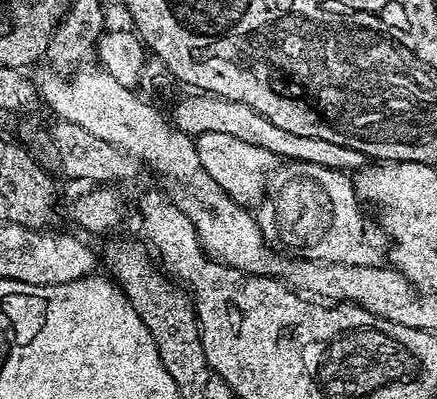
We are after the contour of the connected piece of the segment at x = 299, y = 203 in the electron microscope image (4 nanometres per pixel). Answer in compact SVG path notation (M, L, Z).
M289 162L272 175L267 193L256 207L255 219L266 243L293 258L380 266L391 246L389 235L365 215L364 208L348 173L310 162Z

